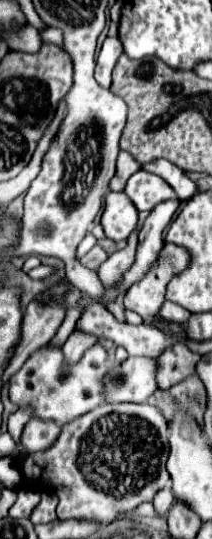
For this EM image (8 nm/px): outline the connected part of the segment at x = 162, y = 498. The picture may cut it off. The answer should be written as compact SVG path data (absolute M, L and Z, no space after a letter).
M166 487L166 489L162 489L162 491L156 493L156 497L154 497L154 509L158 513L168 513L172 501L174 501L174 493L172 493L170 487Z

